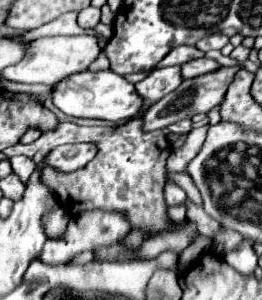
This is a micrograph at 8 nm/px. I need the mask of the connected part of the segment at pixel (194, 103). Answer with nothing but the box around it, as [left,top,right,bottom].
[143,65,243,131]

